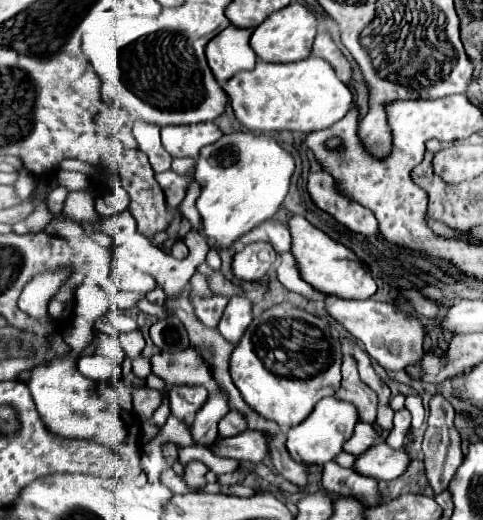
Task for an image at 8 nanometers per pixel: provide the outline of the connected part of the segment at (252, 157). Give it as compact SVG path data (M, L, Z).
M232 132L204 146L196 162L196 180L202 190L196 206L202 214L204 236L228 248L242 234L272 218L288 194L292 172L294 156L266 134Z

